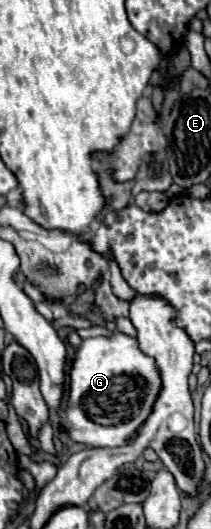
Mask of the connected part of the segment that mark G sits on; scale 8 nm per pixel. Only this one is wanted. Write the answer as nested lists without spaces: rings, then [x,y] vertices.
[[[115,332],[113,336],[87,338],[77,348],[71,372],[69,392],[69,438],[89,446],[125,446],[135,440],[139,428],[153,412],[153,404],[161,392],[161,372],[155,358],[141,352],[135,336]]]

